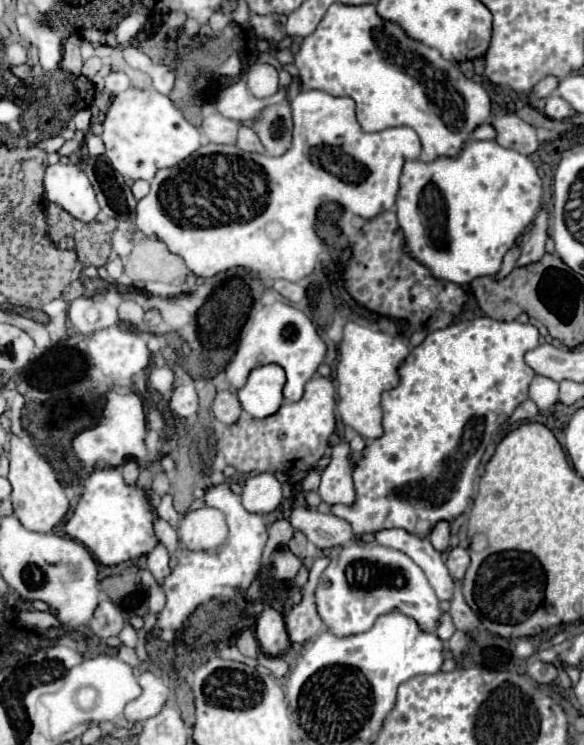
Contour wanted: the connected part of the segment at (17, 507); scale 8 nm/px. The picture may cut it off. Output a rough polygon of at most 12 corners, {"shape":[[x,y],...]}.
{"shape":[[27,434],[11,436],[9,482],[27,530],[53,532],[69,512],[53,468]]}

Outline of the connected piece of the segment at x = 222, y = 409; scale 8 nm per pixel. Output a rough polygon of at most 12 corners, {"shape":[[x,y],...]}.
{"shape":[[217,392],[213,414],[223,424],[241,416],[237,394]]}

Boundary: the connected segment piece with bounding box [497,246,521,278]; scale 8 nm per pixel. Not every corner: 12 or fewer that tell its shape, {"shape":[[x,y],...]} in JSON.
{"shape":[[521,246],[505,254],[497,278],[505,276],[515,268]]}

